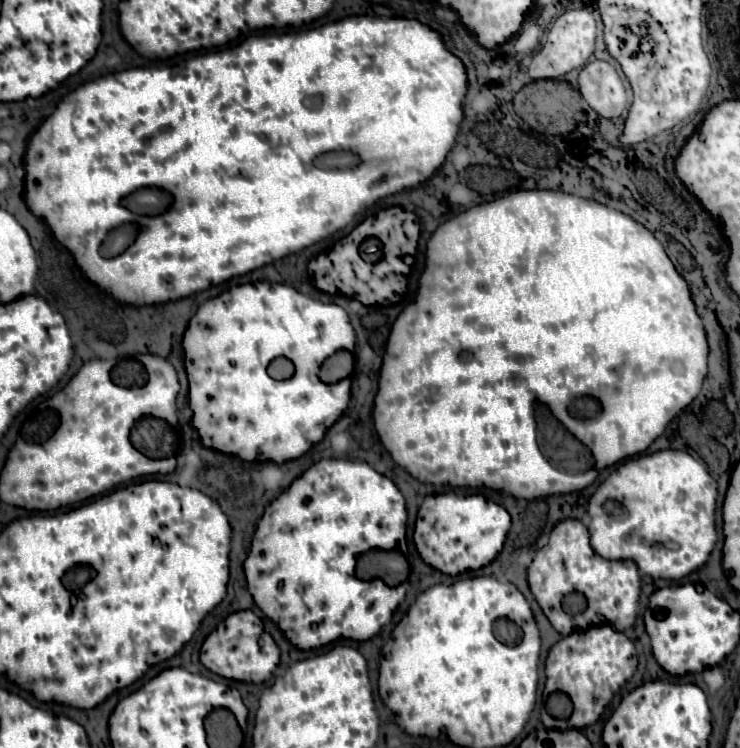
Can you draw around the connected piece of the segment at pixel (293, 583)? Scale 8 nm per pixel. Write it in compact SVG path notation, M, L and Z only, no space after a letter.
M321 460L265 508L243 564L247 588L261 612L271 618L285 638L299 650L321 648L337 638L351 638L357 642L371 640L381 626L391 620L399 602L403 602L405 586L389 588L381 580L357 580L355 560L361 552L371 548L393 550L397 542L398 549L408 558L407 520L405 500L397 486L369 464Z

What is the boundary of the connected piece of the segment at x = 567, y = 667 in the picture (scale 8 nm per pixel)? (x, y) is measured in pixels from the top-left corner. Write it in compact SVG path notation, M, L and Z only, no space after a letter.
M593 626L593 628L587 628L583 632L573 632L565 638L561 638L551 650L549 650L549 656L545 660L545 672L547 672L547 684L545 684L545 694L547 690L555 692L567 692L569 698L573 700L575 704L575 710L571 714L569 720L563 722L563 726L559 726L561 730L567 730L567 728L585 728L585 726L591 726L595 724L605 706L611 702L615 690L619 690L631 676L633 672L637 670L637 652L635 652L635 646L633 642L619 630L611 628L611 626Z

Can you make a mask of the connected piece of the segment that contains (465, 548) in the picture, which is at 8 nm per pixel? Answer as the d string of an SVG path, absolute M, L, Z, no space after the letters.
M451 491L425 497L415 524L415 546L425 564L441 570L443 574L459 574L486 566L499 554L507 536L511 518L507 510L479 494L458 495Z

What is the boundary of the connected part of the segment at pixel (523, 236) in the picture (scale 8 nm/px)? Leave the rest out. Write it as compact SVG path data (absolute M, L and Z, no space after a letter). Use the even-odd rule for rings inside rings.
M519 190L505 198L479 204L447 220L429 238L425 270L419 278L417 296L409 306L405 306L405 310L391 326L379 372L379 390L375 394L373 404L373 422L391 458L419 482L469 488L485 486L491 490L501 490L515 498L533 500L541 496L583 490L595 480L595 476L569 476L565 472L559 472L547 462L547 458L551 458L559 468L569 472L585 472L593 466L601 472L603 468L609 468L623 458L645 452L651 442L663 434L675 414L689 406L691 400L699 394L705 374L707 338L703 332L701 318L695 312L691 292L685 280L675 270L675 266L671 264L659 240L647 228L643 228L643 224L595 200L585 200L555 190ZM547 402L553 402L553 414L565 424L569 432L551 414Z

